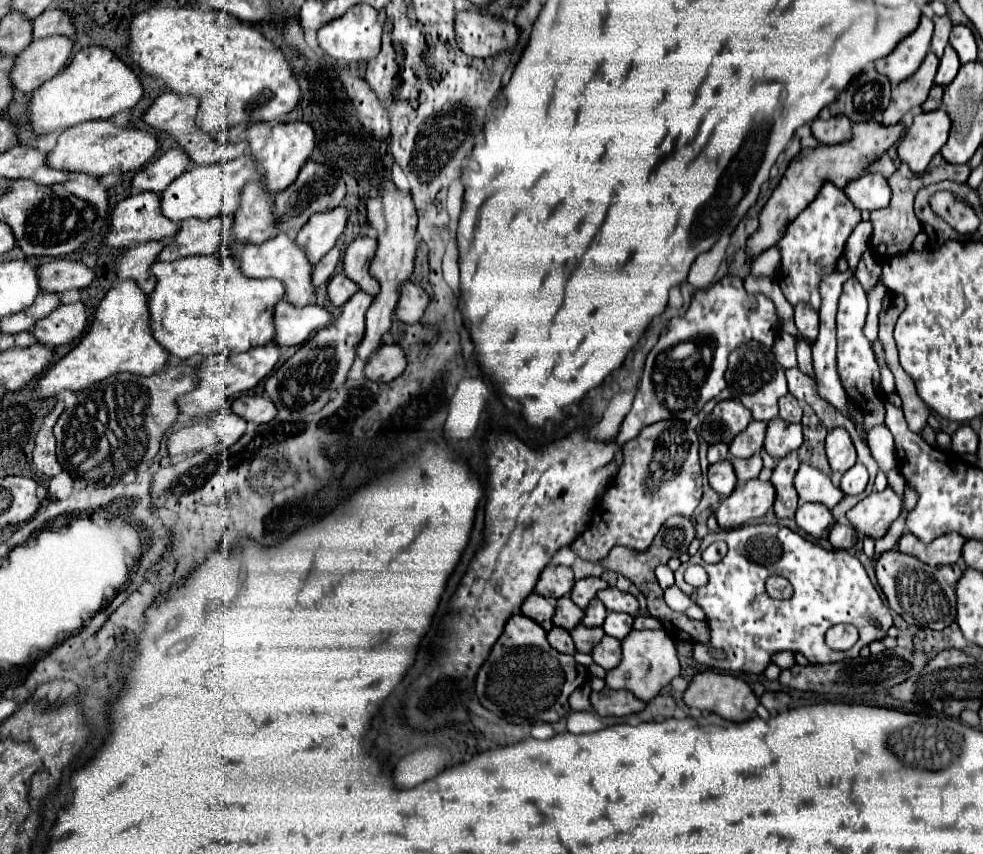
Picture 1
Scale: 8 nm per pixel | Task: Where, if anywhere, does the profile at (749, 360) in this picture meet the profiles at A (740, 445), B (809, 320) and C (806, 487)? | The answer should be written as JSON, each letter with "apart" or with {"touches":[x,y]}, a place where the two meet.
{"A":{"touches":[760,420]},"B":"apart","C":"apart"}

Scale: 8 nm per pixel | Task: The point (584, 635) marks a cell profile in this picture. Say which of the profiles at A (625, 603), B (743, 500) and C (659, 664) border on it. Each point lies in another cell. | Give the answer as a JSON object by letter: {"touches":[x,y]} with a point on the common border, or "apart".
{"A":"apart","B":"apart","C":"apart"}

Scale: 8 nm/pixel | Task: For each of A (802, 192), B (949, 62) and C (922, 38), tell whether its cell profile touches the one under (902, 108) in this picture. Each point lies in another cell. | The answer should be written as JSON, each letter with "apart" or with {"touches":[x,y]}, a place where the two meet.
{"A":{"touches":[888,125]},"B":{"touches":[936,71]},"C":{"touches":[914,71]}}

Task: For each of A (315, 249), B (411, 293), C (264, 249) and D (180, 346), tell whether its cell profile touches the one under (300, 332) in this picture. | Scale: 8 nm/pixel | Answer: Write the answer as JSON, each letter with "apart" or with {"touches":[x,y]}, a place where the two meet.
{"A":"apart","B":"apart","C":{"touches":[297,305]},"D":{"touches":[272,318]}}

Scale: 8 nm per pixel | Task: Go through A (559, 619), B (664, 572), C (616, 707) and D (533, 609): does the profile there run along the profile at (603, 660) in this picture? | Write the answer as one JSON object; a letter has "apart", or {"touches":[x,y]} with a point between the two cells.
{"A":"apart","B":"apart","C":"apart","D":"apart"}

